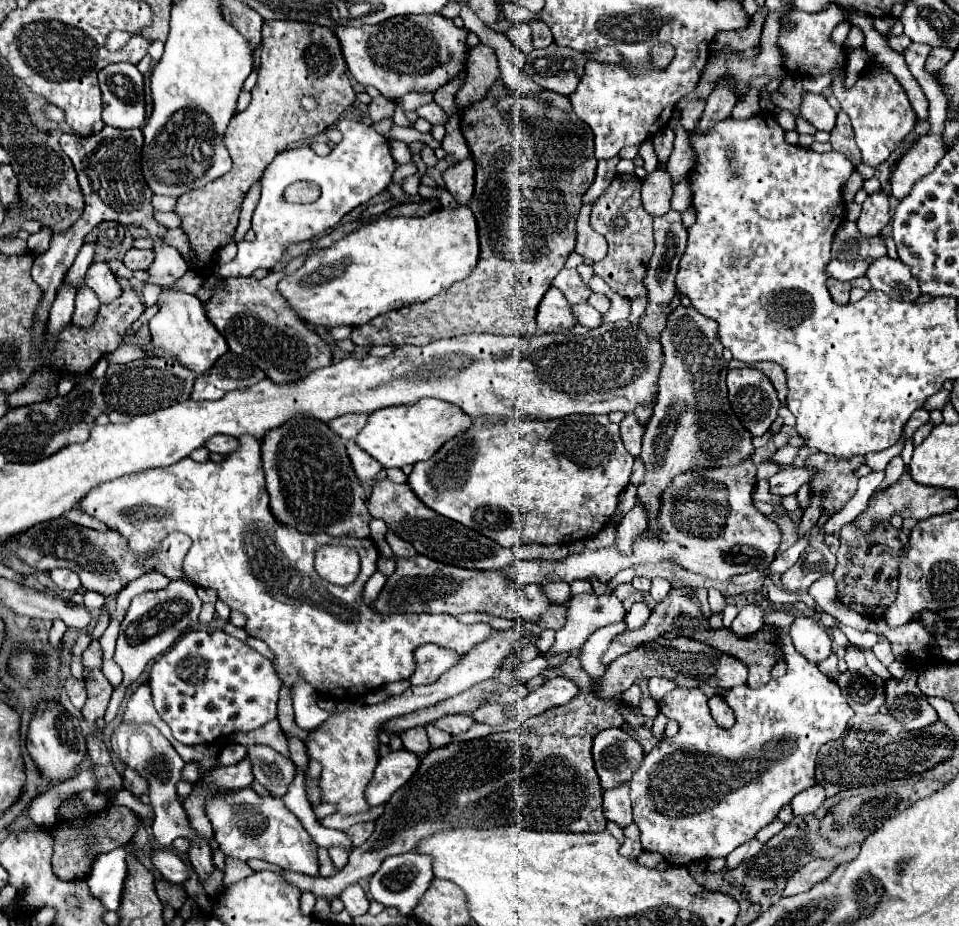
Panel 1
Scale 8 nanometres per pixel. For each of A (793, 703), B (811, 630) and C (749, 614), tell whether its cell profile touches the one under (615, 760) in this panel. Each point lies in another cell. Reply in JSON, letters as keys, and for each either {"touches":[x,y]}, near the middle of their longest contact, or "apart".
{"A":{"touches":[638,767]},"B":"apart","C":"apart"}

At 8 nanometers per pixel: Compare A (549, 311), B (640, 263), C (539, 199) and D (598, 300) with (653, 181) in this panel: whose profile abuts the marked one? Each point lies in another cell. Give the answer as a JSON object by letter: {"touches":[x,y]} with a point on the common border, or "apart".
{"A":"apart","B":{"touches":[642,202]},"C":"apart","D":"apart"}

